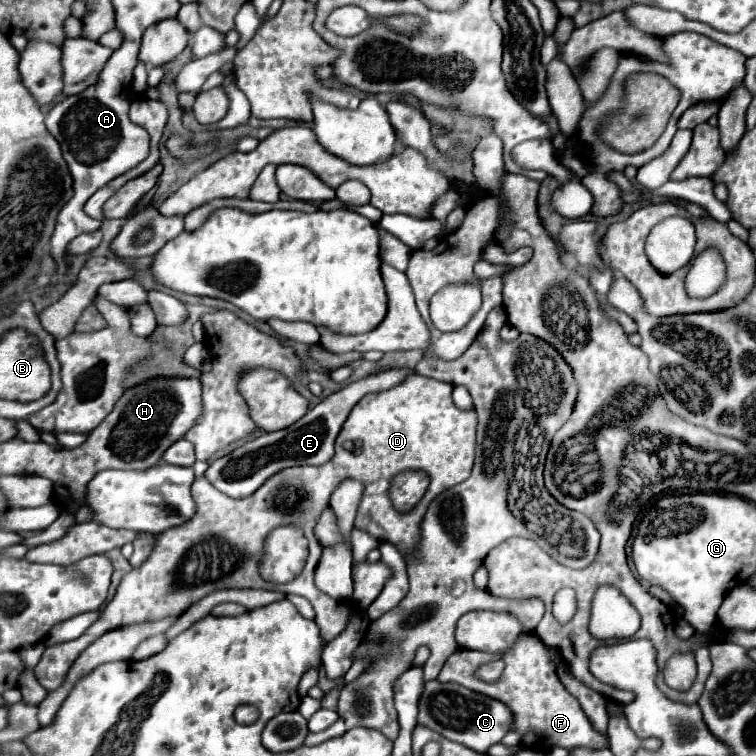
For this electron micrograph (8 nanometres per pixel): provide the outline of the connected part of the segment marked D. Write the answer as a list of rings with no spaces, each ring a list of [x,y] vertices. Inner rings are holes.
[[[410,375],[404,383],[388,389],[388,391],[380,391],[364,395],[354,409],[350,411],[346,423],[342,425],[342,431],[336,439],[336,455],[320,465],[320,467],[290,467],[284,469],[280,473],[276,473],[274,477],[270,477],[254,495],[246,497],[246,499],[232,499],[224,493],[220,493],[214,485],[210,485],[204,477],[196,477],[192,483],[192,497],[196,503],[196,513],[190,521],[182,523],[180,527],[172,527],[166,529],[164,533],[154,535],[154,545],[150,555],[146,557],[146,561],[138,567],[132,569],[130,573],[126,573],[116,589],[114,599],[108,603],[108,607],[102,611],[100,619],[86,629],[84,635],[80,635],[78,639],[66,641],[66,643],[58,643],[58,645],[46,645],[40,663],[34,667],[34,675],[38,679],[38,683],[46,689],[46,691],[54,691],[58,689],[64,679],[66,673],[70,669],[70,665],[78,659],[78,655],[98,637],[102,637],[104,633],[116,629],[116,627],[124,627],[130,623],[144,623],[144,621],[158,621],[164,617],[176,617],[182,615],[190,605],[194,605],[196,601],[200,601],[202,597],[206,597],[208,593],[216,591],[216,589],[268,589],[268,591],[280,591],[280,593],[294,593],[294,595],[302,595],[306,597],[310,603],[315,605],[315,622],[320,629],[320,635],[324,643],[332,641],[346,627],[349,619],[355,611],[355,607],[351,602],[346,600],[335,600],[328,595],[318,591],[314,585],[314,569],[318,565],[322,547],[318,543],[318,539],[314,537],[314,525],[316,519],[320,515],[320,511],[328,505],[332,491],[336,489],[336,485],[344,479],[358,479],[364,483],[364,497],[362,497],[362,505],[358,509],[358,527],[360,529],[368,529],[378,541],[390,541],[398,547],[398,551],[406,557],[410,553],[410,539],[418,539],[420,535],[420,519],[424,517],[428,505],[432,503],[432,499],[442,493],[448,487],[454,487],[458,483],[462,483],[474,465],[474,435],[476,435],[476,413],[474,411],[460,411],[454,401],[452,401],[452,385],[444,383],[444,381],[436,381],[430,377],[422,377],[422,375]],[[404,471],[424,471],[430,479],[430,485],[426,489],[426,495],[422,497],[422,503],[418,503],[414,509],[410,509],[408,513],[398,513],[390,501],[390,485],[394,475],[404,473]],[[282,525],[300,525],[304,529],[304,535],[310,541],[310,555],[306,561],[304,571],[292,579],[290,585],[272,585],[268,581],[264,581],[258,575],[258,561],[262,557],[262,545],[266,535]]]

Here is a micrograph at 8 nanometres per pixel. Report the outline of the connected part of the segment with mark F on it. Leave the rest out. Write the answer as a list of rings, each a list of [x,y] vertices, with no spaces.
[[[524,633],[524,637],[520,637],[514,643],[514,647],[506,655],[500,657],[506,663],[506,667],[498,681],[484,683],[482,679],[478,679],[474,675],[480,665],[486,665],[486,663],[498,659],[498,655],[482,653],[482,651],[468,651],[468,649],[458,649],[446,659],[446,663],[438,675],[438,681],[444,681],[444,683],[452,681],[452,683],[464,685],[476,693],[484,693],[488,697],[494,697],[494,699],[506,703],[514,713],[514,729],[522,733],[522,743],[530,749],[548,751],[556,745],[566,747],[566,749],[574,749],[574,747],[604,749],[604,747],[608,747],[608,739],[592,729],[578,699],[572,697],[560,683],[560,679],[556,675],[556,667],[552,663],[554,657],[560,659],[556,649],[546,647],[534,633]]]

